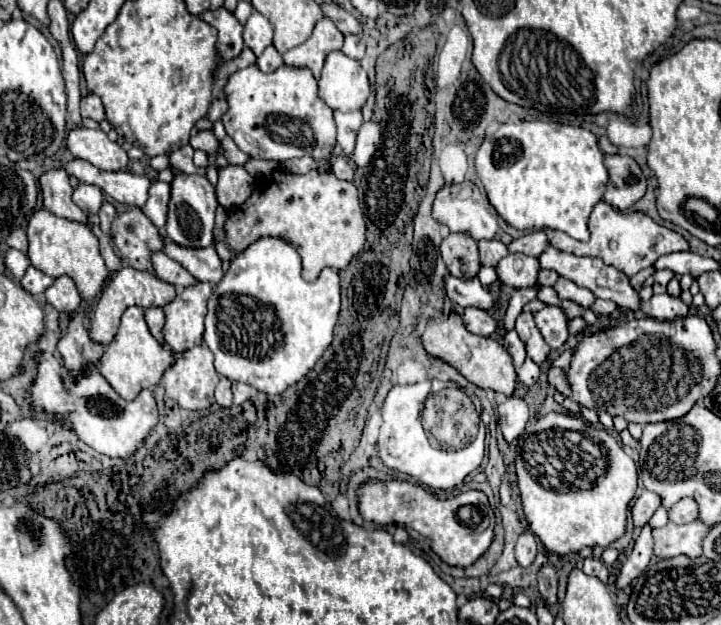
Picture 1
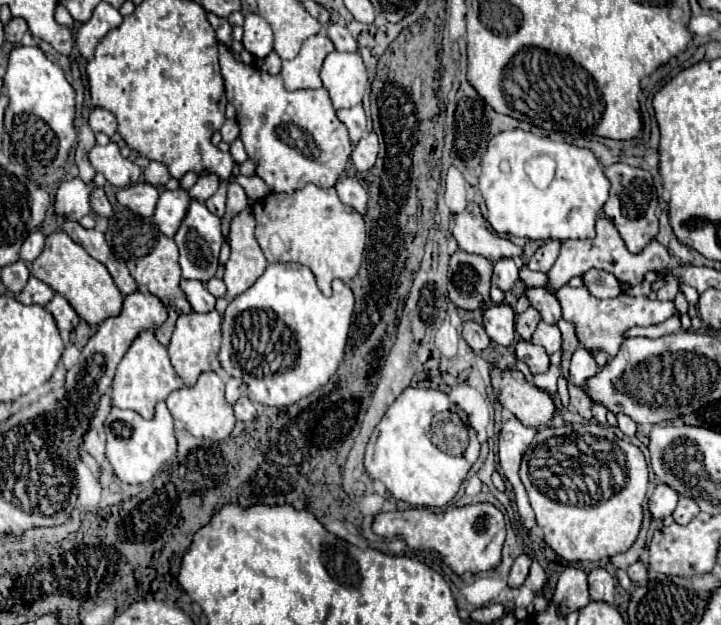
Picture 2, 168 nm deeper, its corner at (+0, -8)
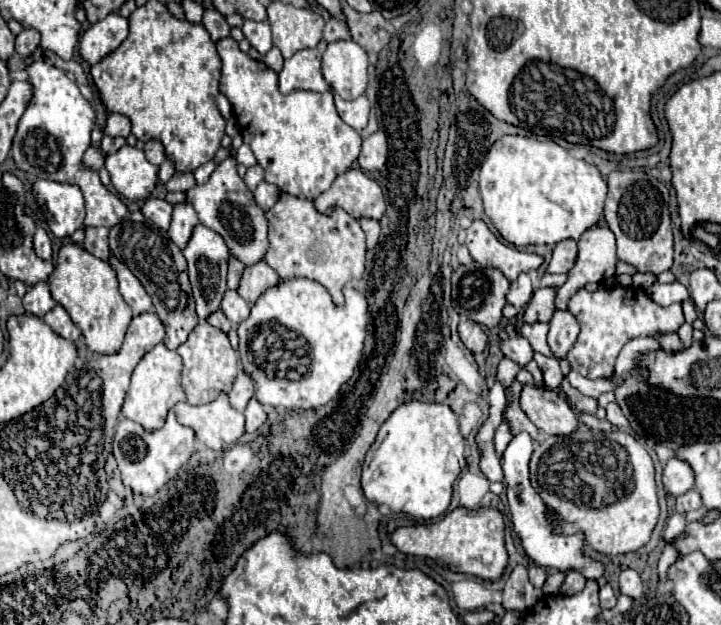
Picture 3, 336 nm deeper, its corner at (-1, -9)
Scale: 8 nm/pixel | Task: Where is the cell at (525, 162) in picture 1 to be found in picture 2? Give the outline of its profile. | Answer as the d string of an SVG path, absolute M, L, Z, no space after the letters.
M511 129L489 141L481 169L479 189L487 203L487 221L499 235L539 241L595 237L595 221L609 197L609 181L589 149L539 141L533 133Z

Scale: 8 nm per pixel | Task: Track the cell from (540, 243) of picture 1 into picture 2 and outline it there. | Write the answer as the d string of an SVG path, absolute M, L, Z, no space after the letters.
M549 241L545 243L543 247L539 247L535 251L535 255L531 257L529 261L529 269L531 271L541 271L541 273L547 273L551 269L551 265L557 261L559 257L559 245L561 241Z

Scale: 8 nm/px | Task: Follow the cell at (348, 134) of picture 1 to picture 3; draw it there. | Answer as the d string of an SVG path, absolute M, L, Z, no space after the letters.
M336 96L336 108L338 108L338 116L356 132L362 132L362 128L366 128L368 112L370 112L370 104L366 96L360 96L352 102L344 102L340 96Z

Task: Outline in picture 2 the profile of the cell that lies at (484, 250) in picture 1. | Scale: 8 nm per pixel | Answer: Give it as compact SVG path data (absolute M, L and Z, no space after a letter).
M503 259L493 265L493 285L501 291L511 291L519 281L519 267L513 259Z

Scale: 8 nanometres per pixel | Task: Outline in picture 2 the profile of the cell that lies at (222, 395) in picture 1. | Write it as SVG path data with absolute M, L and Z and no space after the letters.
M235 377L227 379L227 383L225 383L225 399L227 399L231 405L233 405L243 393L245 393L243 381L239 381L239 379L235 379Z

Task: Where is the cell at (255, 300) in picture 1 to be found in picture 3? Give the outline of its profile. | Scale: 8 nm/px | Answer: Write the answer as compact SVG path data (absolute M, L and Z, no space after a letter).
M286 278L270 286L252 304L250 316L238 326L238 354L244 372L256 382L256 398L260 404L274 408L318 408L330 402L340 386L350 380L364 348L368 306L366 298L350 286L344 288L344 296L344 306L336 306L320 282L310 278Z

